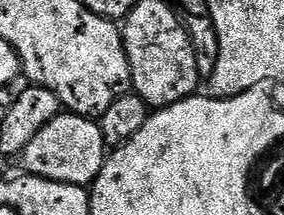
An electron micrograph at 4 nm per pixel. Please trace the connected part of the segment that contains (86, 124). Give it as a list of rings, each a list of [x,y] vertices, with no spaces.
[[[59,113],[22,150],[21,170],[28,175],[38,175],[41,179],[51,179],[61,183],[71,183],[77,187],[93,184],[94,178],[106,164],[108,148],[102,128],[91,116]]]

